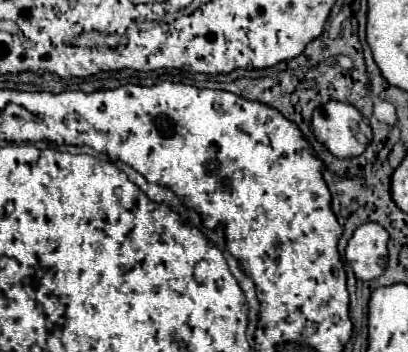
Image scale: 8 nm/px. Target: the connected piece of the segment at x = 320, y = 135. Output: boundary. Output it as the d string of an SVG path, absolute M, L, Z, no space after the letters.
M328 102L314 110L316 138L338 158L360 156L372 142L372 128L358 108L346 102Z

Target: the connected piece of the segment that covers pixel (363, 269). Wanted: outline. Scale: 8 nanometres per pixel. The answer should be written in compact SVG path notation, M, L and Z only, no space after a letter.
M366 222L356 228L346 246L346 260L350 262L356 278L378 278L388 262L388 230L378 222Z

